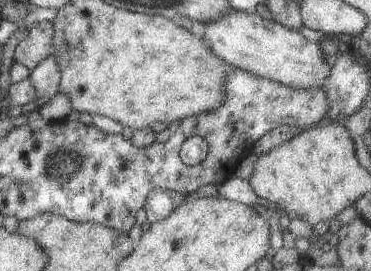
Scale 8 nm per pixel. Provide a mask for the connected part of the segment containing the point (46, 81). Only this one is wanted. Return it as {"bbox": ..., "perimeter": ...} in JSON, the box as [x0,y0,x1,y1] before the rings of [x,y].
{"bbox":[29,54,61,106],"perimeter":[[[53,54],[45,57],[31,72],[29,78],[33,82],[36,100],[39,100],[39,106],[47,104],[47,100],[51,100],[58,92],[60,83],[61,70],[57,68],[55,56]]]}

